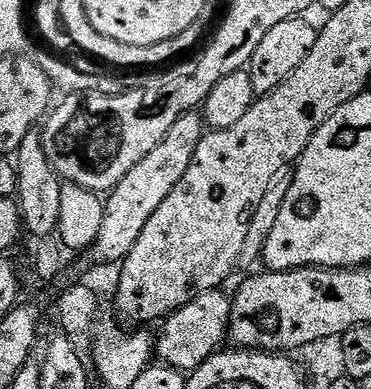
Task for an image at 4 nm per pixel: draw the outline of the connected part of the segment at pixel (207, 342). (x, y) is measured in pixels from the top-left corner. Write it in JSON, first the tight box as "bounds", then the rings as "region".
{"bounds":[158,289,233,372],"region":[[[223,289],[211,290],[168,315],[163,323],[164,331],[158,334],[158,354],[167,365],[182,372],[194,371],[225,345],[224,338],[226,342],[232,324],[233,299],[224,293]]]}

